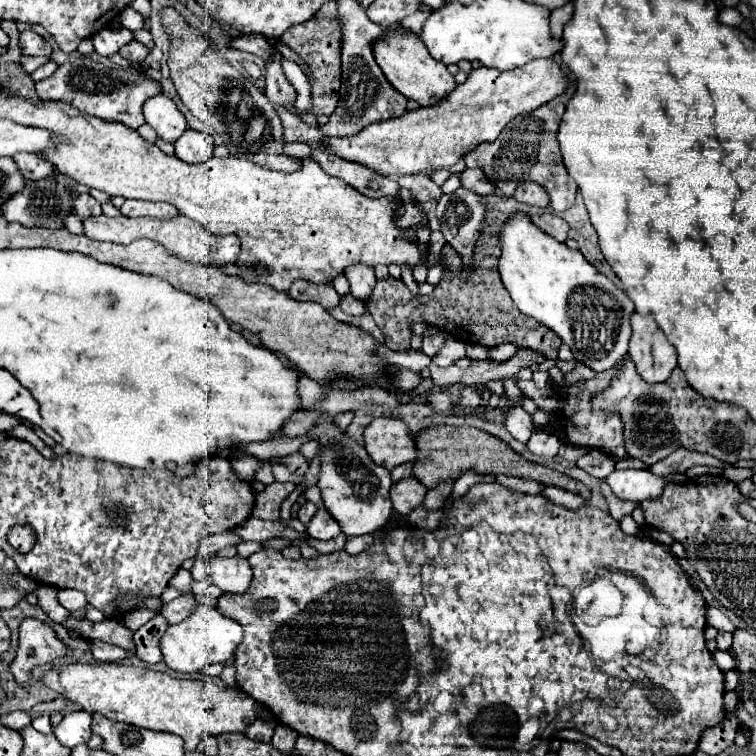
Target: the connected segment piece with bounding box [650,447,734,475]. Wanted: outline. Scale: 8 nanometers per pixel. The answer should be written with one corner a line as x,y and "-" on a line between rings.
676,449
674,453
670,453
670,457
658,461
654,467
650,467
652,473
658,475
668,475
668,473
686,473
690,467
696,465
706,465
706,467
718,467
718,469
732,469
734,465
730,463
722,463
712,455
704,455
698,451
690,451
690,449

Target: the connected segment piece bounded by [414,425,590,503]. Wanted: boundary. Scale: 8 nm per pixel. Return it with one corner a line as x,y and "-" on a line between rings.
434,425
424,429
416,437
416,445
418,445
418,457
414,463
414,477
418,477
418,481
424,483
428,489
434,489
442,481
456,481
464,471
476,471
482,475
488,473
488,475
514,475
522,479
534,479
542,485
554,485
572,493
580,493
580,497
586,503
590,501
590,491
584,483
578,483
554,469
526,461
516,451
512,451
510,445
506,445
502,439
474,427

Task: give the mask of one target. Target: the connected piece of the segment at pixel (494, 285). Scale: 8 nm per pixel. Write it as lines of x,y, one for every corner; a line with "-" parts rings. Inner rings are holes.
490,211
484,217
484,231
480,233
478,241
476,241
476,249
472,255
472,271
464,273
462,271
452,271
448,267
444,267
444,279
440,285
434,287
434,291
424,297
424,295
414,295
410,293
410,289
404,285
404,281
388,277
388,279
380,279
376,281
376,287
372,291
372,297
368,297
366,309
370,311
370,315
374,317
376,325
382,329
384,333
384,345
392,351
410,351
410,339
412,339
412,323
428,323
434,325
442,331
448,331
454,339
462,341
462,343
478,343
484,347
496,347
502,343
516,343
518,347
532,347
540,353
544,353
548,359
558,359
558,349
560,349
560,337
556,333
552,333
552,329
540,325
538,321
532,321
530,317
526,317
524,313
520,313
514,305
514,301
508,297
508,291
504,289
500,275
496,273
496,265
498,265
498,257
500,257
500,247
496,245
496,233
500,231
500,225
504,223
506,215
500,211

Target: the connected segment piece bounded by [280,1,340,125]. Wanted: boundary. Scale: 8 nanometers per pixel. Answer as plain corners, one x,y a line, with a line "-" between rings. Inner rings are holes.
334,1
324,3
310,21
300,23
296,27
292,25
288,31
284,31
280,41
286,47
290,47
294,53
298,53
298,57
304,59
304,63
308,65
306,77
308,77
308,83
310,83
312,111
300,113
294,103
288,107
288,111
302,117
304,123
316,125
318,115
332,115
336,105
338,105
338,91
340,91
340,29
336,25
336,3

